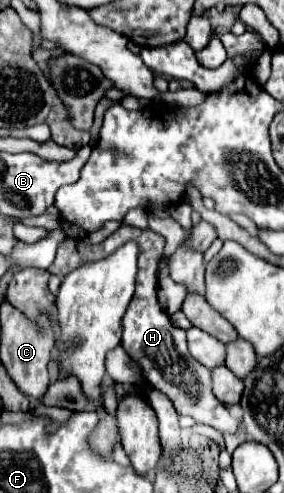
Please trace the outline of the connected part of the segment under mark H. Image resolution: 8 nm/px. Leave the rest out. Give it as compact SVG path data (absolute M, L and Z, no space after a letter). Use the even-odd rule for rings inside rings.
M121 225L113 233L113 237L107 237L99 245L87 245L83 241L75 241L75 239L67 237L59 245L57 257L55 257L53 265L49 267L49 271L53 275L67 275L73 269L73 253L111 253L113 251L113 239L125 239L125 241L137 239L137 243L139 243L137 287L135 287L135 295L133 295L133 299L131 299L131 303L125 311L125 317L123 317L121 345L125 347L129 357L141 367L143 377L147 379L147 383L173 401L175 411L179 415L189 415L197 423L215 427L221 433L235 433L237 427L239 427L239 421L213 395L213 391L211 391L211 371L191 357L191 353L187 351L185 331L175 327L169 321L169 315L161 309L161 305L157 301L157 265L159 265L163 247L165 247L165 237L153 233L151 229L141 231L141 229L135 229L135 227L129 227L129 225Z

